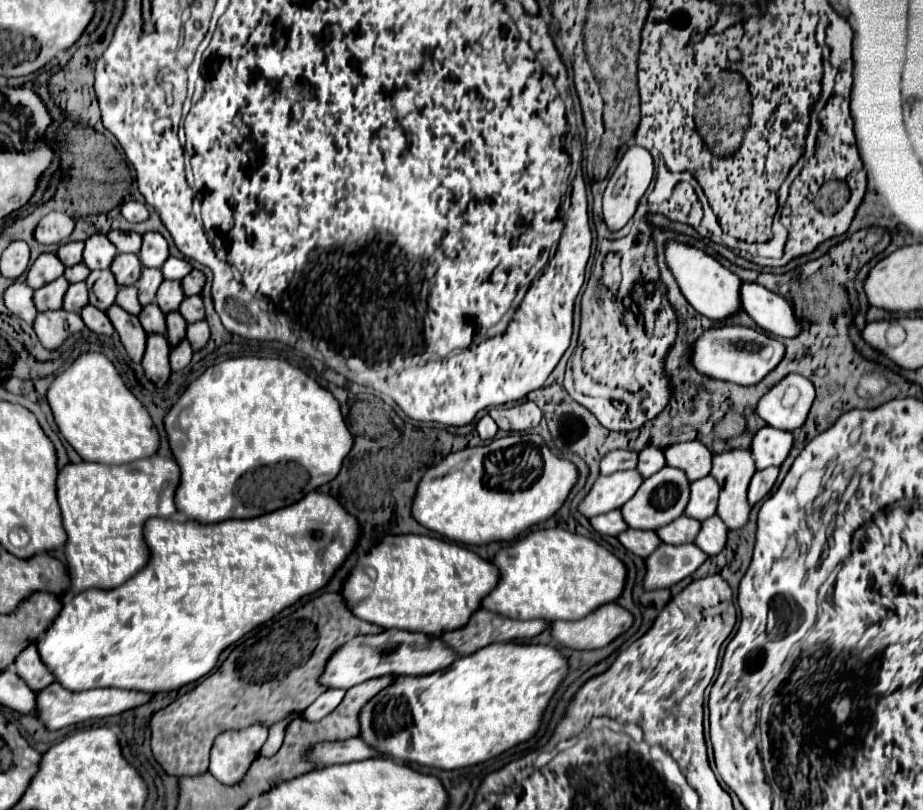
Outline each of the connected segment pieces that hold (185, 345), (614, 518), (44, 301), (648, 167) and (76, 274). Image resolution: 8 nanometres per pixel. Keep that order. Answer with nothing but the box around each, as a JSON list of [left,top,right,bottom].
[[171,340,193,372],[591,510,629,536],[35,278,69,312],[603,146,653,232],[65,262,89,284]]

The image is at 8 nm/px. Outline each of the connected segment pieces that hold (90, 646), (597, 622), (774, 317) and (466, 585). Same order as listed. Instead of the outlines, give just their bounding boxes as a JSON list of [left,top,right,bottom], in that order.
[[37,492,361,692],[553,604,635,650],[741,282,801,338],[341,534,497,636]]

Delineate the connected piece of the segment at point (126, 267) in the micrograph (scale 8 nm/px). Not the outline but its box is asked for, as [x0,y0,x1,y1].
[111,254,143,286]

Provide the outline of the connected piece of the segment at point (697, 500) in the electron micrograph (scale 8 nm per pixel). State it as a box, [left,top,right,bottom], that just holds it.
[685,476,719,520]

